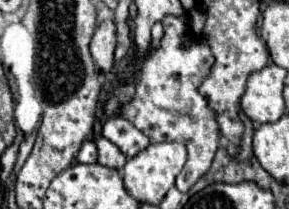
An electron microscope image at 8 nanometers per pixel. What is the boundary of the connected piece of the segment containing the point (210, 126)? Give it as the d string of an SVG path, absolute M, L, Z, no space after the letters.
M164 17L162 19L164 37L158 49L152 49L146 59L142 59L138 77L136 77L136 93L130 105L122 107L122 117L128 119L134 127L146 133L152 141L178 141L188 149L188 161L180 175L176 177L178 191L186 193L190 187L210 169L214 153L220 143L218 123L214 113L206 109L206 99L198 93L198 85L202 77L210 71L214 63L214 55L208 45L202 45L202 39L194 39L188 49L180 45L188 39L190 17Z

